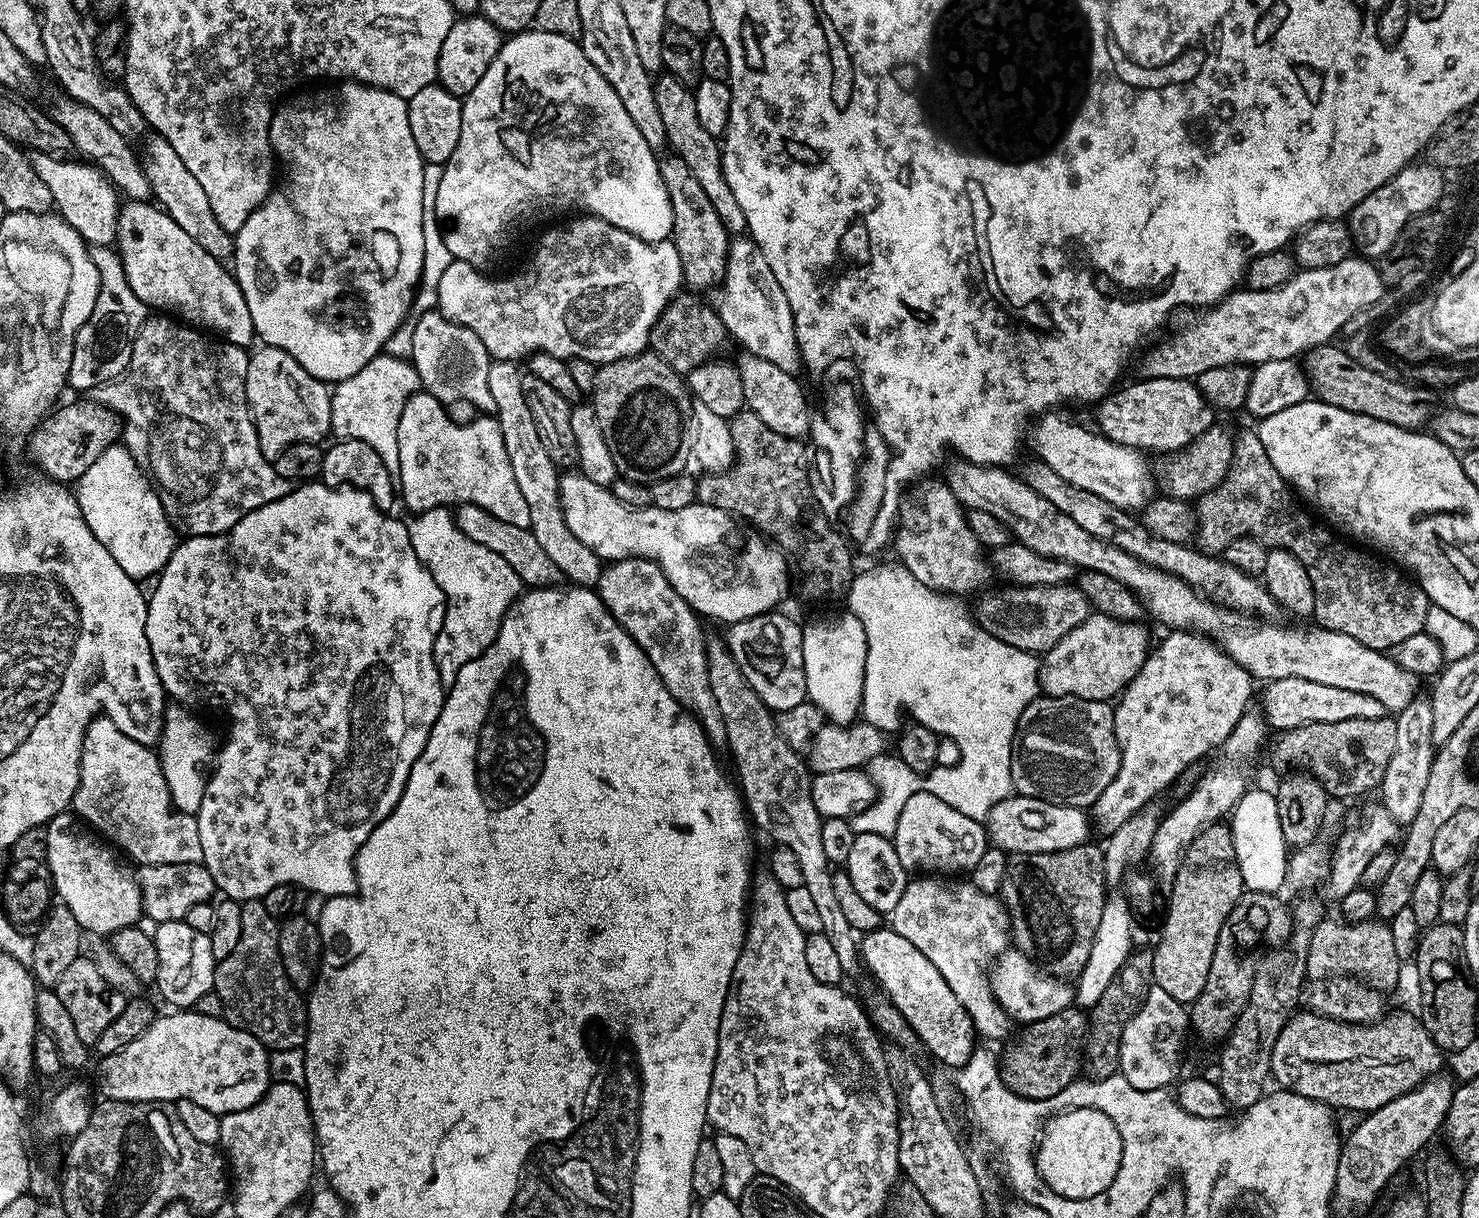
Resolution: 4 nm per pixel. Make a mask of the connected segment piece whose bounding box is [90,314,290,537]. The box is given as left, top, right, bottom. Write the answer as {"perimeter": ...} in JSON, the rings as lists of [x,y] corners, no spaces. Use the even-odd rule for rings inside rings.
{"perimeter":[[[152,314],[138,330],[123,376],[91,389],[91,399],[119,414],[122,444],[150,477],[175,531],[185,537],[221,536],[250,510],[258,510],[290,490],[289,481],[277,474],[256,441],[246,398],[248,357],[245,349],[223,338],[213,338],[171,315]]]}

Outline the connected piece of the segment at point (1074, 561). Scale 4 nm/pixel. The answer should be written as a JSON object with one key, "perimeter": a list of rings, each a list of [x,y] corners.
{"perimeter":[[[961,459],[955,463],[956,468],[949,470],[946,483],[965,509],[994,515],[1011,532],[1015,543],[1030,546],[1030,550],[1038,550],[1038,554],[1070,562],[1076,570],[1098,570],[1098,574],[1107,574],[1122,582],[1122,586],[1129,588],[1143,602],[1149,617],[1161,620],[1165,629],[1191,630],[1211,638],[1248,671],[1253,681],[1306,678],[1310,682],[1322,682],[1322,686],[1338,686],[1338,690],[1354,690],[1378,698],[1388,714],[1399,714],[1417,699],[1417,676],[1398,666],[1391,655],[1362,646],[1358,638],[1319,626],[1312,626],[1309,632],[1304,628],[1287,628],[1284,624],[1276,624],[1280,622],[1269,622],[1226,608],[1223,604],[1213,604],[1208,597],[1195,592],[1185,580],[1143,564],[1138,558],[1126,554],[1126,550],[1102,542],[1102,538],[1094,538],[1094,534],[1082,530],[1074,518],[1062,514],[1054,502],[1046,502],[1038,490],[1030,490],[1019,475],[1011,476],[1007,467],[970,464]]]}

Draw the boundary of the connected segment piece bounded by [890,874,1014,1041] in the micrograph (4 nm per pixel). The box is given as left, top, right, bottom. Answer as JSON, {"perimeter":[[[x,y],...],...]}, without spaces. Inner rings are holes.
{"perimeter":[[[921,875],[898,898],[898,906],[890,913],[890,926],[934,962],[983,1039],[1007,1041],[1013,1035],[1014,1021],[996,1000],[990,979],[993,963],[1010,948],[1010,921],[999,895],[986,894],[964,878]]]}

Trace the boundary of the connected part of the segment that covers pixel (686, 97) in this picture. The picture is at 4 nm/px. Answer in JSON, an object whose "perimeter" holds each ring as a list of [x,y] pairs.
{"perimeter":[[[667,74],[655,77],[654,98],[658,102],[658,110],[662,114],[662,122],[666,126],[667,147],[675,155],[683,158],[686,166],[690,166],[694,178],[698,178],[698,183],[702,185],[702,191],[706,193],[706,198],[710,198],[714,210],[718,210],[718,218],[722,218],[729,233],[743,233],[747,229],[748,223],[742,214],[742,206],[738,206],[738,201],[734,199],[734,194],[726,182],[724,171],[720,165],[721,141],[717,137],[711,136],[702,127],[702,122],[698,122],[698,109],[694,106],[692,93],[693,89],[689,85],[683,84],[678,78]]]}

